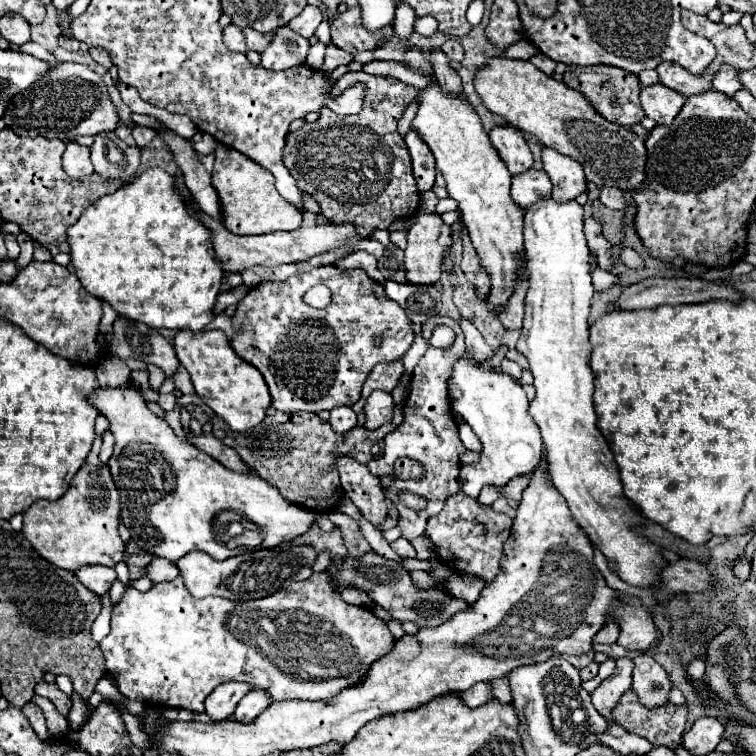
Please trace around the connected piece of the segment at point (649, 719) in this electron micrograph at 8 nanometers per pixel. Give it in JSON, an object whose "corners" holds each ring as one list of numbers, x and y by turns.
{"corners":[[627,690,617,702,613,720,627,732,643,736,651,744,673,748,681,742,685,732,687,706,669,704,667,708,649,710,635,700,635,692]]}

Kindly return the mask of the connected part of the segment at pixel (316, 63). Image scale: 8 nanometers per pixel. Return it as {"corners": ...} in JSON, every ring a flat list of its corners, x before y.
{"corners":[[319,42,315,46,309,48,309,54,307,54,307,66,313,68,313,70,319,70,321,64,323,64,323,58,325,58,325,46]]}

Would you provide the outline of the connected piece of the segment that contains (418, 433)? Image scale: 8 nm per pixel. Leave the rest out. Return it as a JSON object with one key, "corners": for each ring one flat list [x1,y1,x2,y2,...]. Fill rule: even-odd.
{"corners":[[433,316,431,320,427,320,427,324,423,324,423,334,431,334,433,328,437,324,447,324,449,328,455,330,455,342,449,348,429,348,425,352,425,356,419,360,419,364,413,370,413,380,411,380,411,390,407,396,407,402,403,406,405,418,403,424,397,426,393,432,389,432,383,438,385,444,385,454,381,460,371,460,367,464,369,472,375,478,383,478,383,476,393,476,393,464,397,458,407,456,407,458,417,458,419,462,423,462,425,470,427,470,427,478,421,482,413,482,413,480,401,480,401,478,393,478,391,486,385,488,385,496,395,502,397,510,399,510,399,528,401,534,407,540,413,540,417,536,423,534,425,524,431,516,439,514,443,510,447,498,455,492,459,492,459,458,461,454,467,452,467,448,463,446,463,442,459,440,459,428,451,416,451,406,449,406,449,396,447,396,447,380,449,380,449,372,451,372,451,364,455,360,455,356,459,352,463,352,465,342,463,342,463,332,459,328,459,322,447,316],[401,490,409,490,415,492,419,496,423,496,427,500,427,508,425,510,409,510,403,504,397,502,397,492]]}

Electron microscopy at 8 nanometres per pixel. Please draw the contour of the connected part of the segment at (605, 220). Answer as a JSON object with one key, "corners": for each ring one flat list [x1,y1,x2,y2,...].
{"corners":[[599,200,593,202,593,218,601,222,601,228,603,228,603,236,611,242,611,244,619,244,621,238,623,238,623,232,621,232,621,212,613,212,613,210,607,210]]}

